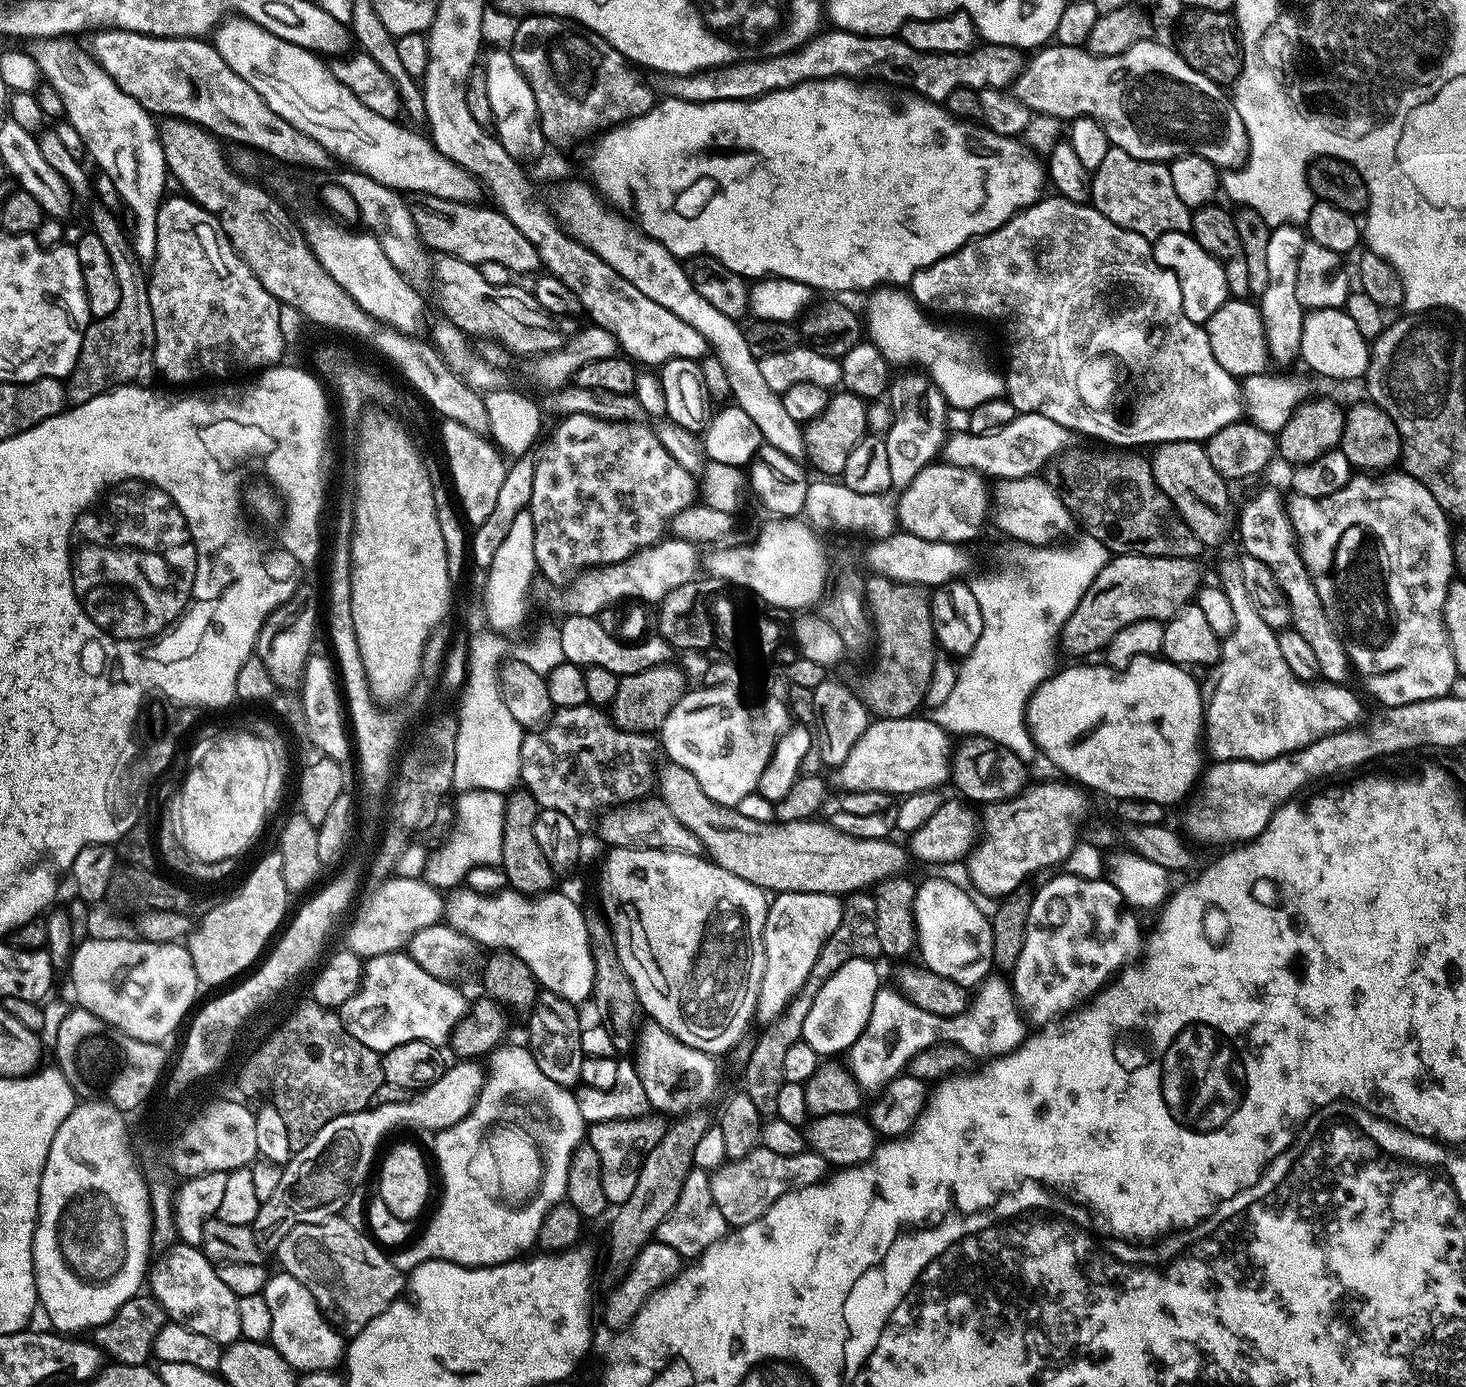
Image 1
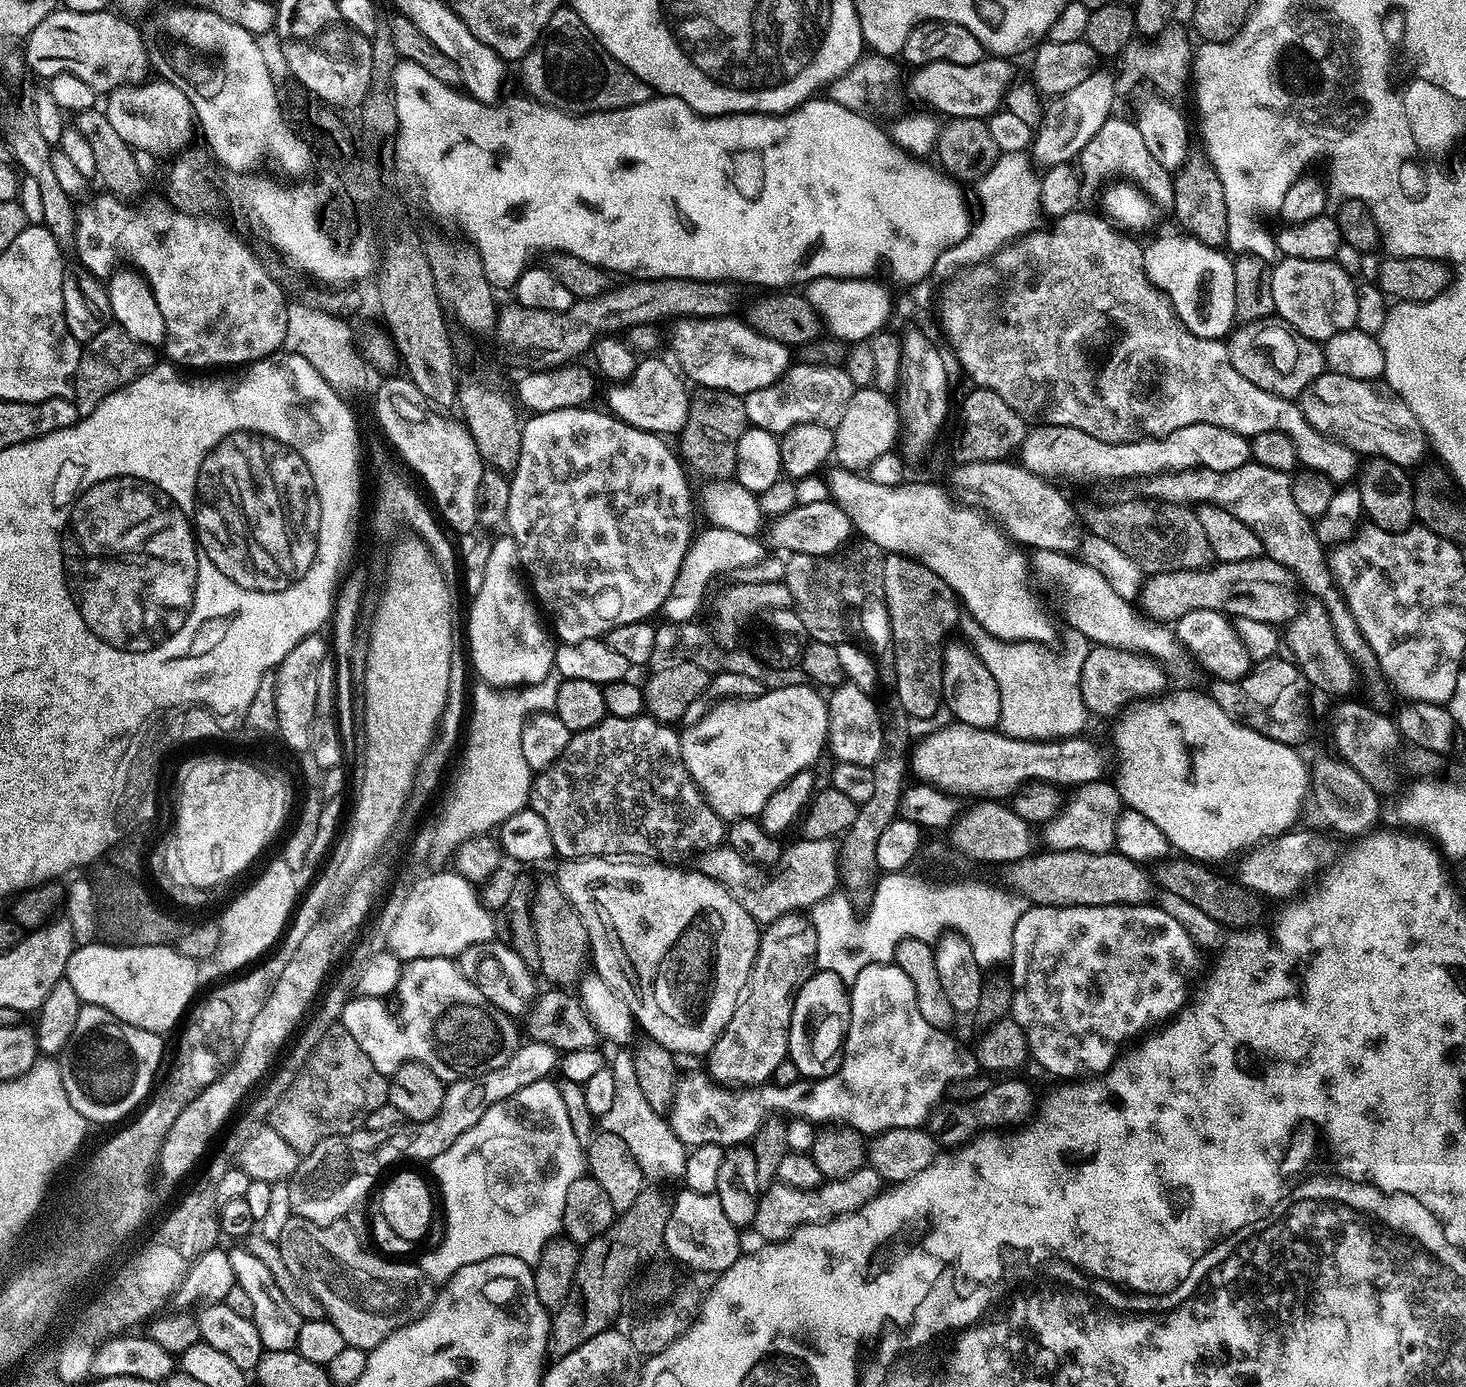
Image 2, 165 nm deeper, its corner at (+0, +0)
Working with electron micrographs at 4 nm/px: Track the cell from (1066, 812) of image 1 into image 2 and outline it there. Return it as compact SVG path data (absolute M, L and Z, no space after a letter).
M1101 778L1086 782L1075 789L1073 796L1067 797L1066 803L1049 824L1043 825L1045 849L1054 852L1078 850L1079 852L1110 852L1116 847L1116 827L1122 811L1120 795L1115 783Z

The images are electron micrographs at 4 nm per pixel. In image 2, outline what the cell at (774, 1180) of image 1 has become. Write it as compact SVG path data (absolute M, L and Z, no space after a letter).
M867 1166L854 1170L854 1174L846 1174L846 1178L841 1180L824 1180L816 1188L795 1188L789 1184L773 1182L759 1193L757 1214L751 1222L751 1227L756 1228L761 1241L785 1240L801 1224L818 1224L858 1210L881 1190L880 1176L873 1168Z

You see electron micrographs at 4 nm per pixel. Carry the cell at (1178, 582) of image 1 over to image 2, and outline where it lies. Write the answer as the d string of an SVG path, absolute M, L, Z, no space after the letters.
M1263 555L1242 562L1213 562L1207 568L1153 572L1140 587L1138 608L1152 622L1174 622L1182 618L1182 614L1190 614L1190 610L1218 610L1229 618L1255 618L1257 622L1284 626L1300 611L1302 600L1301 597L1296 597L1296 592L1298 593L1298 584L1292 573Z

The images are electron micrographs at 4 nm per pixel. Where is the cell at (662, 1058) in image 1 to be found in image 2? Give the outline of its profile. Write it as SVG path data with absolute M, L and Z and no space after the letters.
M894 962L866 966L850 984L850 1018L848 1033L844 1036L842 1055L834 1074L821 1080L801 1078L790 1086L778 1086L774 1082L751 1086L729 1086L720 1083L707 1071L688 1072L676 1081L672 1106L666 1113L674 1134L685 1146L700 1147L704 1143L716 1143L728 1149L735 1145L747 1145L758 1134L758 1126L769 1114L783 1114L813 1122L839 1122L858 1130L861 1134L875 1134L895 1128L918 1128L927 1121L937 1104L945 1099L950 1085L965 1080L981 1071L980 1061L973 1049L959 1044L951 1031L930 1026L918 1011L914 998L914 982L902 974Z

